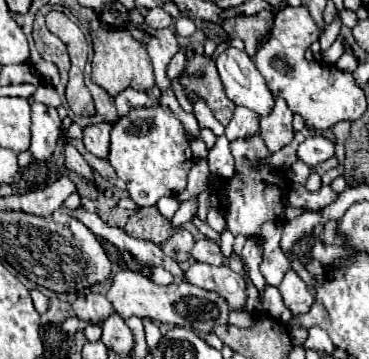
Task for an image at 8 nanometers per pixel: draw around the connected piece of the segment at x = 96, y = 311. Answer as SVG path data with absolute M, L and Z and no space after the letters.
M93 292L81 294L73 302L73 310L79 320L91 322L91 324L101 324L105 318L109 318L115 312L111 302L103 294L93 294Z

